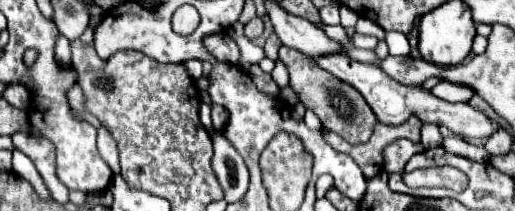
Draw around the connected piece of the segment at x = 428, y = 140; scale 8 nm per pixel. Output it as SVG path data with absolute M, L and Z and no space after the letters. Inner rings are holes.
M423 124L421 128L421 143L424 149L435 148L442 145L443 137L439 132L439 126Z

